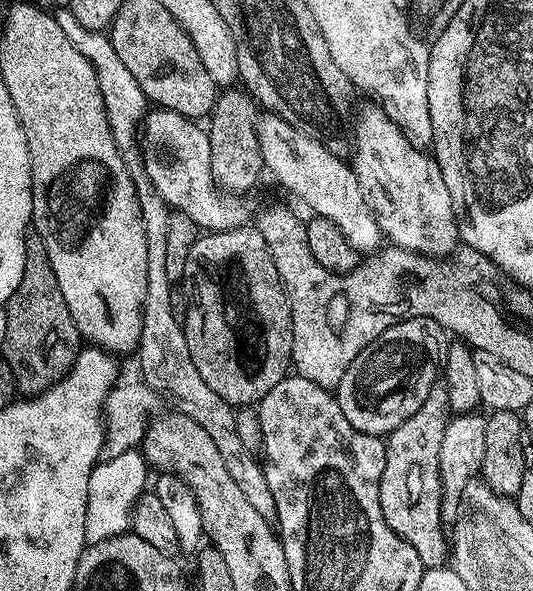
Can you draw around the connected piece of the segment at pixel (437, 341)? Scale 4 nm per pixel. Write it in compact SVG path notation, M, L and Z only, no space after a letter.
M429 318L402 320L386 328L386 332L378 336L378 340L374 340L369 346L362 348L358 356L354 356L350 368L346 368L346 376L342 376L342 380L336 385L334 393L342 408L342 416L346 416L346 420L350 420L350 424L354 424L358 432L377 436L391 434L394 428L398 428L398 424L402 424L402 420L410 420L410 416L414 416L414 412L422 408L426 392L430 392L430 388L441 377L445 349L446 331Z

